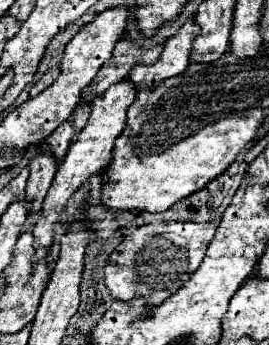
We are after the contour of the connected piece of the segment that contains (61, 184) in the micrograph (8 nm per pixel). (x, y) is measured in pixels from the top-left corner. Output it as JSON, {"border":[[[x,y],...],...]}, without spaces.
{"border":[[[122,79],[116,85],[112,85],[110,89],[106,89],[102,95],[94,97],[92,103],[92,113],[88,117],[88,123],[84,125],[84,129],[78,133],[78,137],[70,143],[62,163],[58,165],[56,177],[44,197],[44,205],[40,211],[38,223],[34,225],[34,247],[38,249],[34,253],[34,261],[42,261],[48,255],[48,249],[52,247],[54,241],[54,223],[58,221],[58,215],[64,207],[64,203],[70,199],[70,195],[92,175],[98,171],[104,171],[112,159],[112,149],[114,149],[114,141],[116,137],[124,131],[124,123],[126,123],[126,109],[134,103],[136,99],[136,85],[130,83],[130,79]]]}

